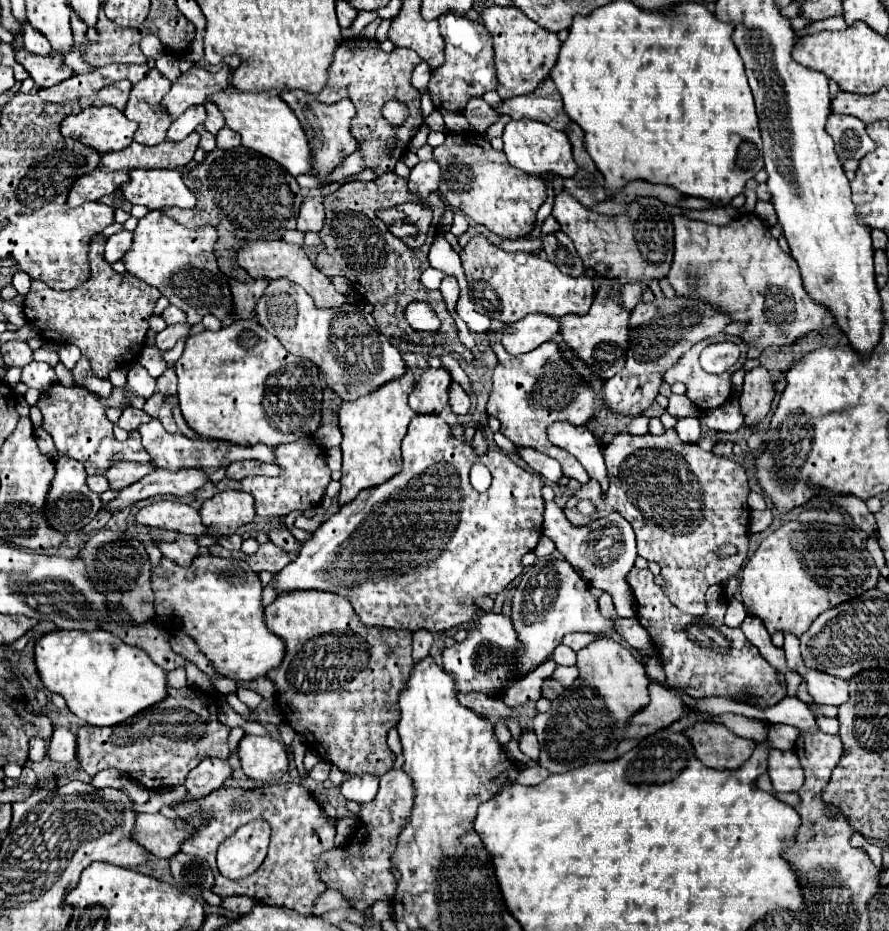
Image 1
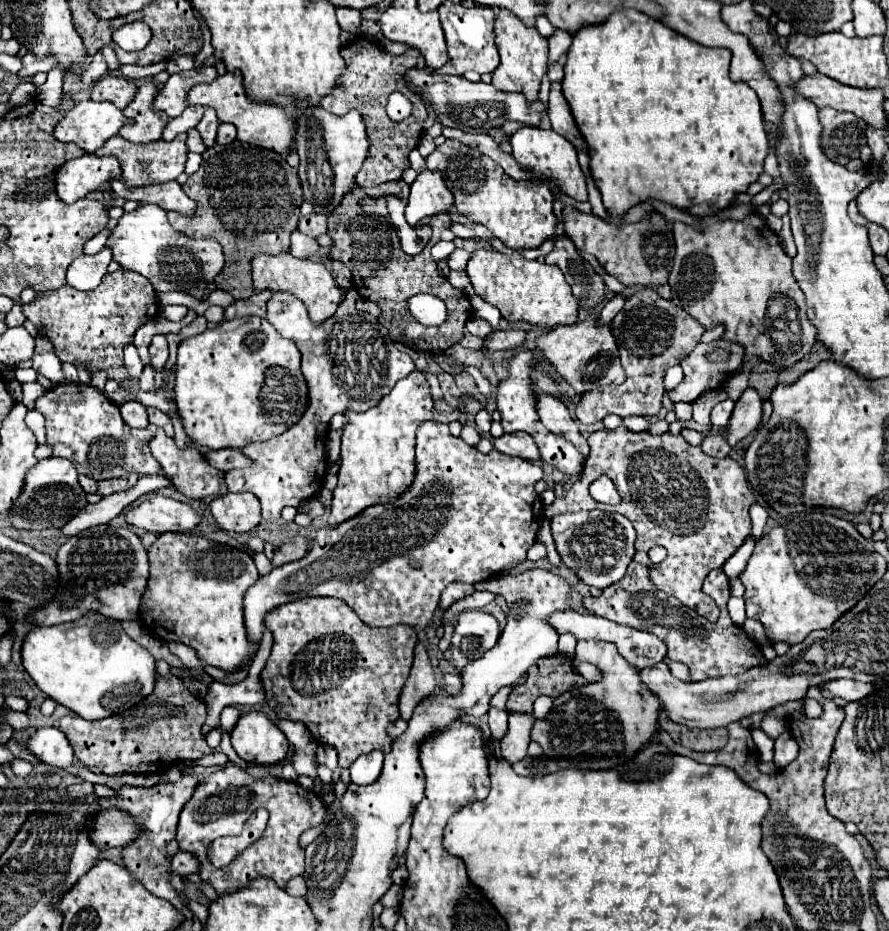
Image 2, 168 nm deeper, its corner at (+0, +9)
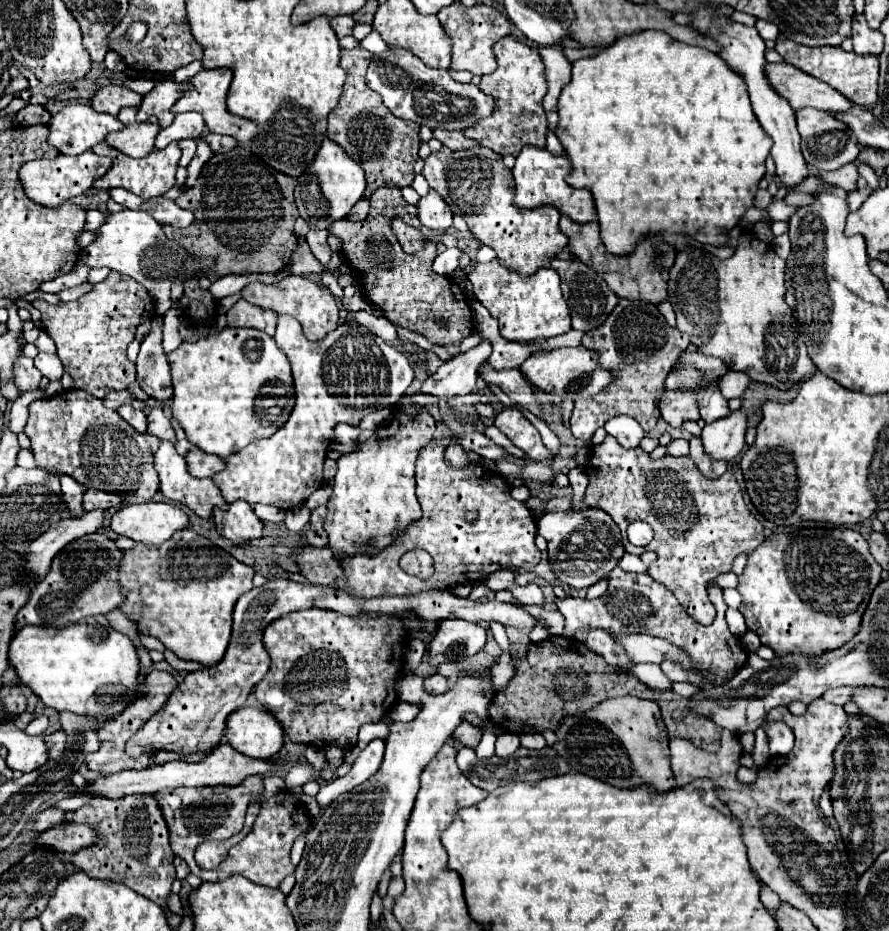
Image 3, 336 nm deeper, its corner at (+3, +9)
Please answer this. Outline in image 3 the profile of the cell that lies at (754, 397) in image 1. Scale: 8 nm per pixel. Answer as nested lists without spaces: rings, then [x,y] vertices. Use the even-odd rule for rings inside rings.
[[[741,410],[707,424],[701,434],[705,454],[709,454],[713,460],[731,462],[745,446],[745,432],[747,416]]]

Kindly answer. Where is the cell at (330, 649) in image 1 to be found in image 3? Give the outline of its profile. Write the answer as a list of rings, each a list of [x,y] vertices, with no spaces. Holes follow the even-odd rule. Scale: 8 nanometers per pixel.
[[[317,608],[297,610],[271,622],[265,628],[263,644],[271,656],[271,668],[253,692],[263,708],[267,708],[279,720],[285,734],[295,744],[307,744],[315,748],[337,746],[341,750],[349,750],[357,744],[359,726],[383,720],[397,702],[395,678],[403,668],[405,628],[395,616],[361,614],[353,618]]]

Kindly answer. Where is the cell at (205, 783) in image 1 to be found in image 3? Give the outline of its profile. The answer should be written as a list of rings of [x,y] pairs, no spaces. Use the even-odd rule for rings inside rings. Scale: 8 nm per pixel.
[[[131,794],[119,800],[91,798],[85,806],[63,816],[63,824],[89,824],[97,832],[93,846],[71,856],[75,868],[91,878],[121,882],[137,894],[165,906],[175,880],[173,850],[169,846],[169,830],[165,818],[151,794]]]

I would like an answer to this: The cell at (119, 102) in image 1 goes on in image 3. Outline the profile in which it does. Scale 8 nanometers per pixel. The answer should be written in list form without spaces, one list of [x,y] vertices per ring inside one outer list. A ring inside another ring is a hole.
[[[107,84],[101,90],[97,90],[91,106],[97,112],[107,112],[107,114],[117,116],[123,106],[139,106],[141,100],[143,100],[143,96],[139,96],[133,90],[127,90],[125,86]]]

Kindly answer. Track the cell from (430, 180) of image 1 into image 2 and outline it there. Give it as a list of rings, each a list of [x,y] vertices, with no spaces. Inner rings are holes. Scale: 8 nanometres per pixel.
[[[422,170],[410,186],[410,198],[406,204],[406,220],[410,226],[424,216],[432,216],[438,212],[450,212],[454,198],[446,188],[442,174],[438,170]]]

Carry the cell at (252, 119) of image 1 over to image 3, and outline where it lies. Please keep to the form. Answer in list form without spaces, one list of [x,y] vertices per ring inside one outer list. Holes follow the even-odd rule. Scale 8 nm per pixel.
[[[217,68],[217,70],[203,70],[199,72],[197,76],[193,76],[189,80],[189,84],[193,88],[189,88],[171,108],[173,114],[179,114],[179,112],[189,112],[189,110],[195,110],[199,112],[203,118],[205,118],[205,126],[209,132],[215,132],[215,134],[225,134],[225,136],[231,136],[235,138],[237,142],[249,142],[255,138],[257,134],[257,124],[251,122],[251,120],[245,120],[245,118],[239,118],[239,116],[233,116],[227,112],[225,108],[225,98],[227,98],[227,90],[229,90],[229,84],[231,84],[231,76],[233,72],[229,68]]]

